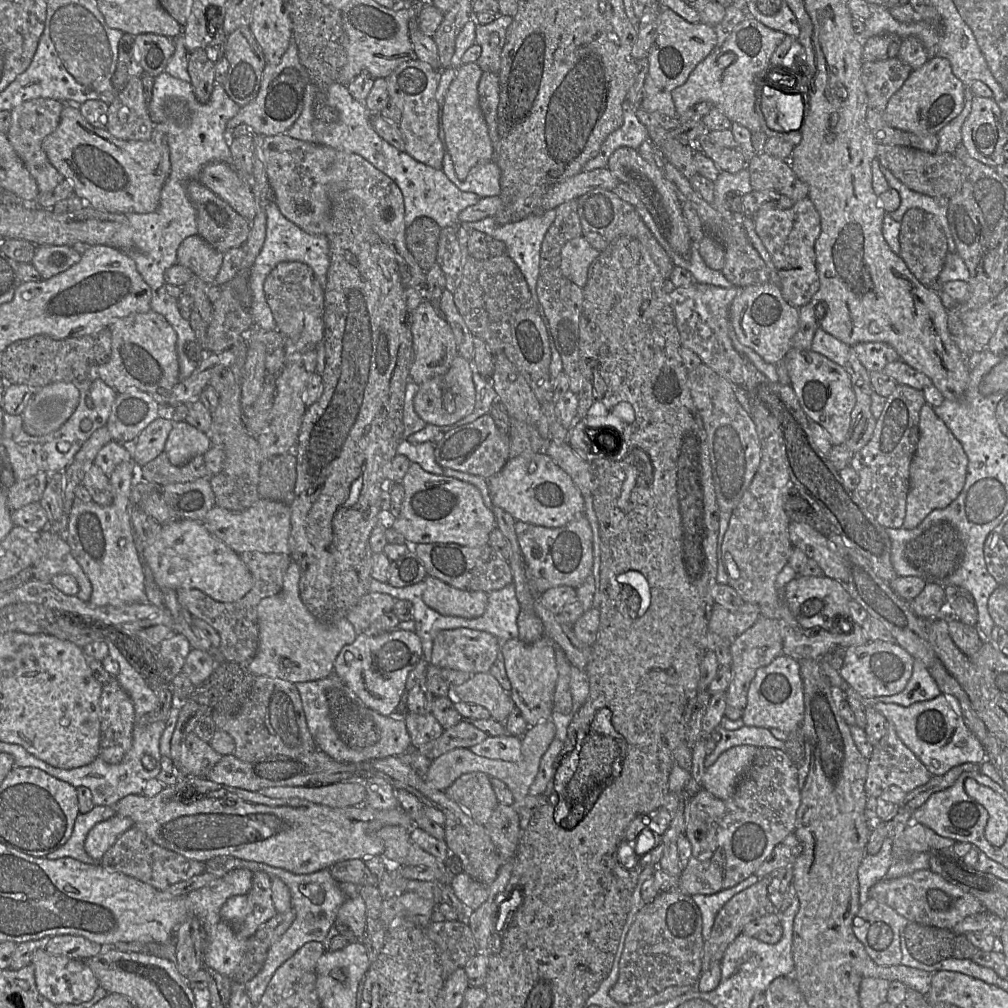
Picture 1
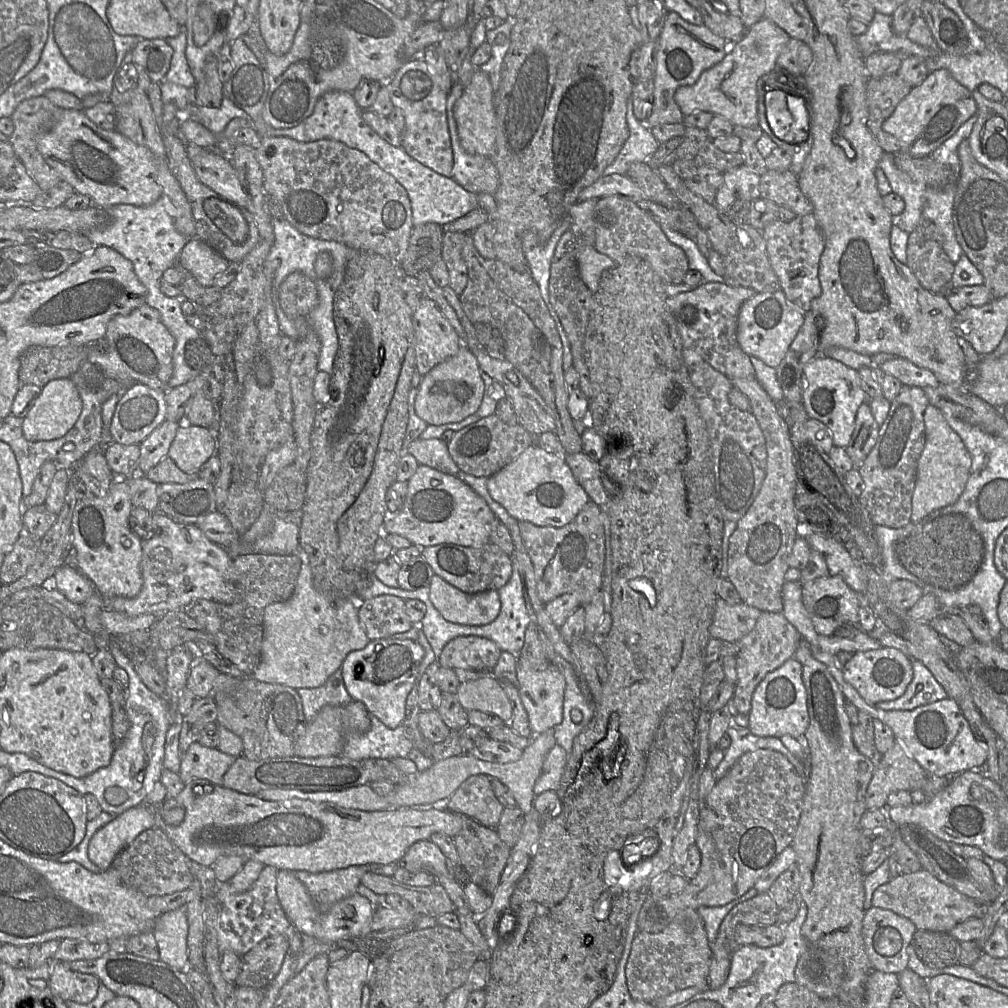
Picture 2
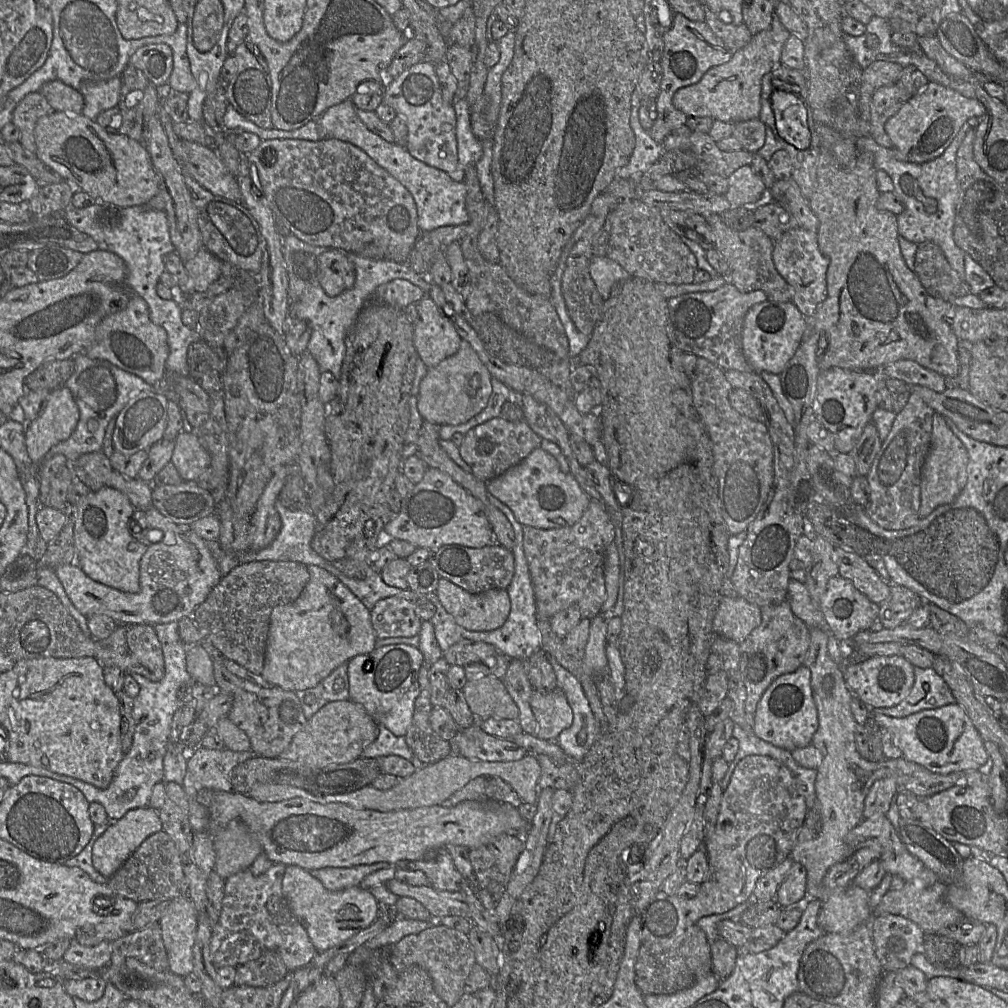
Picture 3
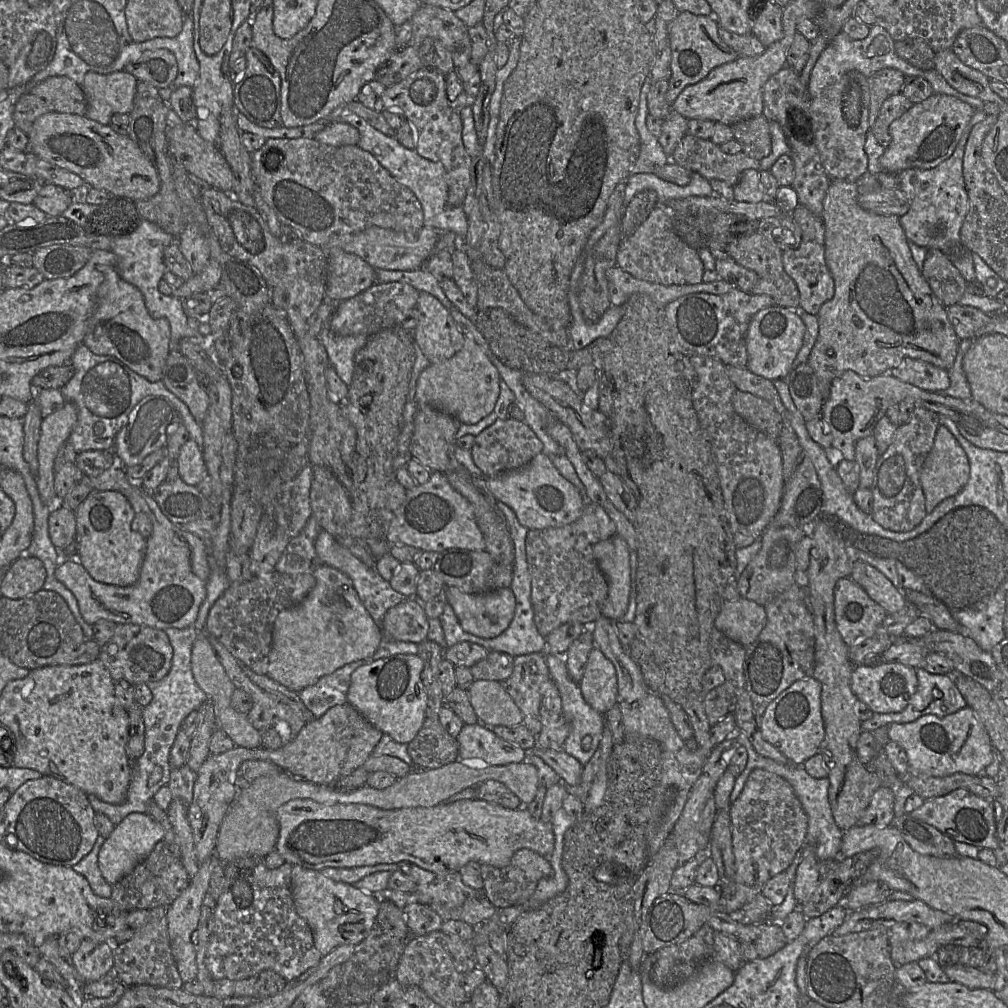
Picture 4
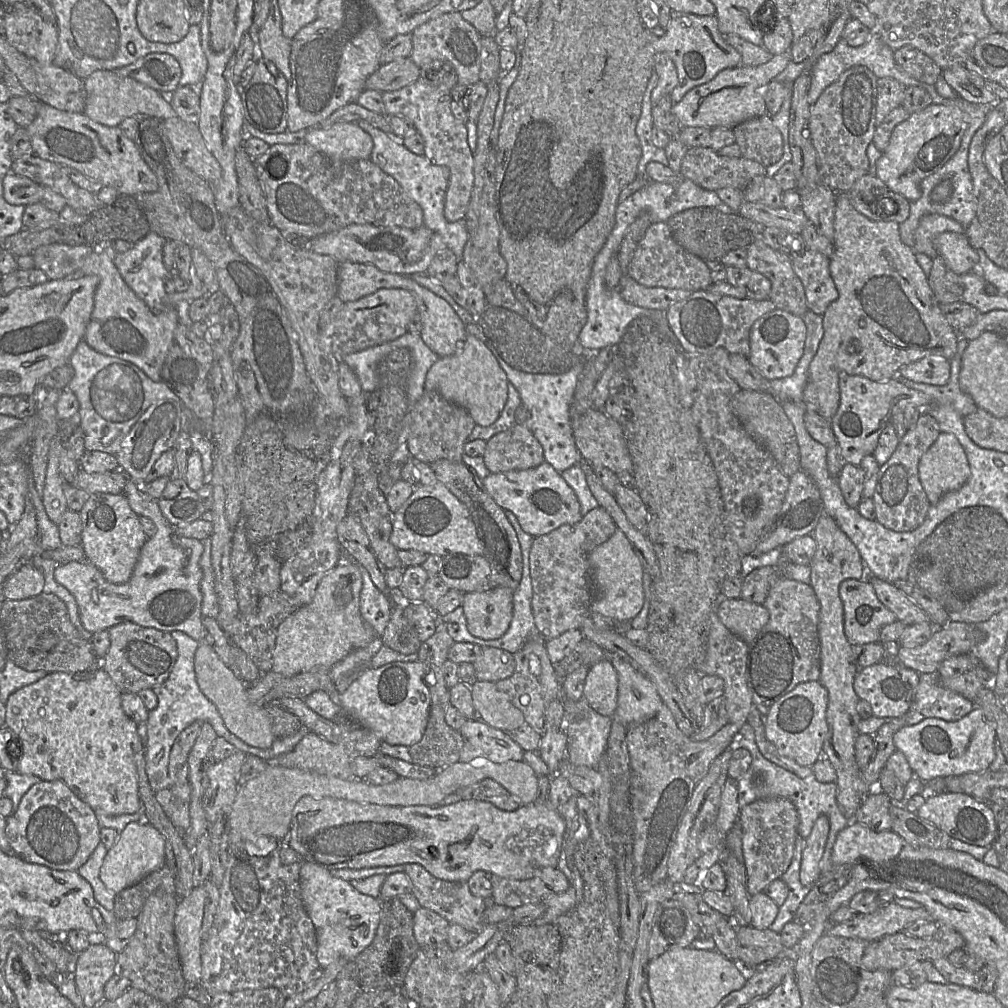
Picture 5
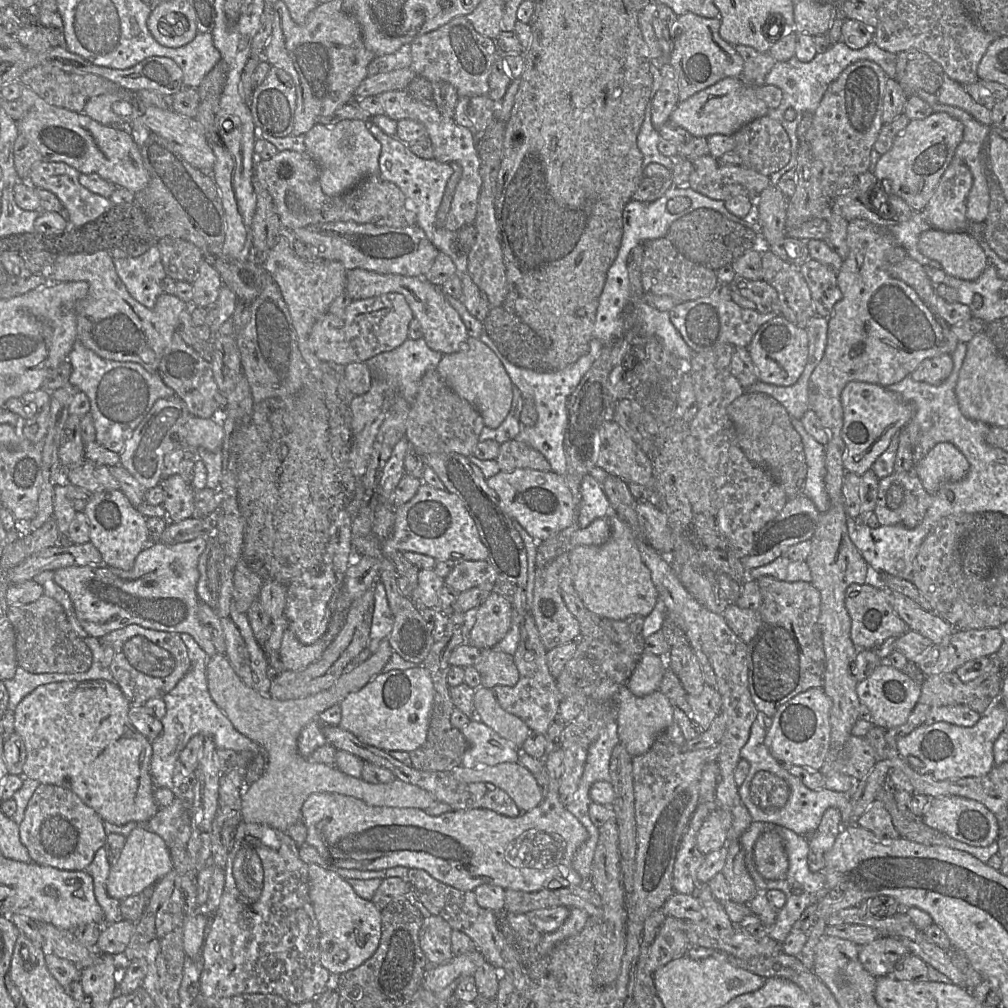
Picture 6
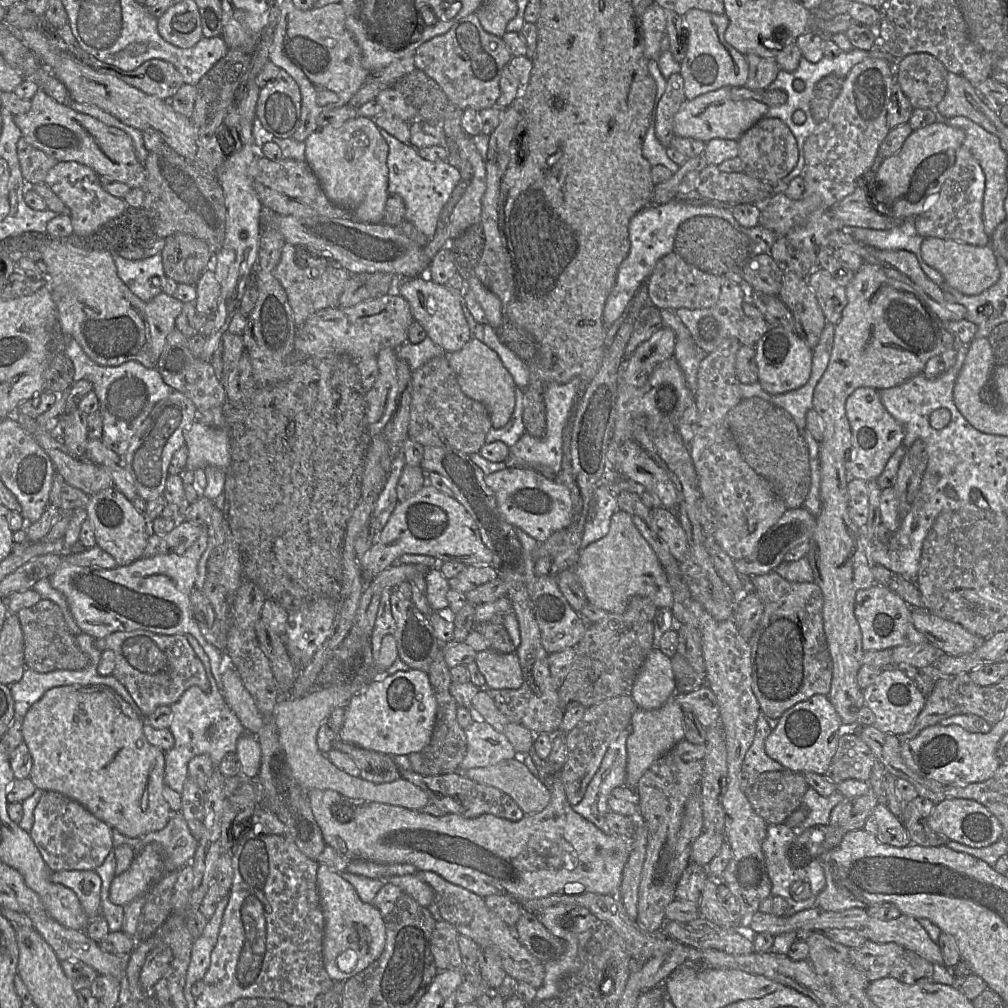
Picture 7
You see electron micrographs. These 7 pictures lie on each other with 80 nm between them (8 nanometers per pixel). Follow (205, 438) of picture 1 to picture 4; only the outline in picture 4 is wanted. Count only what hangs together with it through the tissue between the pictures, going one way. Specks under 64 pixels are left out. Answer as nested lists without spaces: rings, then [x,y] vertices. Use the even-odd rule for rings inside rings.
[[[192,439],[182,445],[174,463],[178,468],[180,478],[188,485],[197,486],[207,475],[203,450]]]

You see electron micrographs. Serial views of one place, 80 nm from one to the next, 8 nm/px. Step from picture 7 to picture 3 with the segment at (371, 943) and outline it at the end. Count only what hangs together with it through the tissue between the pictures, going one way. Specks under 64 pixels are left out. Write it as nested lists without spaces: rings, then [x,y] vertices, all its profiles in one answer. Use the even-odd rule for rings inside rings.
[[[295,865],[286,866],[282,892],[291,912],[304,926],[318,952],[333,948],[367,929],[380,913],[380,904],[368,889],[354,886],[329,891],[309,871]]]

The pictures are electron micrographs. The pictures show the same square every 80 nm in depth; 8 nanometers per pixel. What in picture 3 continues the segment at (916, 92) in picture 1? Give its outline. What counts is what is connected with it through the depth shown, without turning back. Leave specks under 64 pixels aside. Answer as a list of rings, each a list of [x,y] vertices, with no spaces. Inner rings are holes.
[[[929,82],[885,122],[884,129],[890,137],[891,149],[897,159],[924,163],[940,156],[970,118],[981,118],[985,114],[985,106],[977,99],[965,97],[951,88]]]

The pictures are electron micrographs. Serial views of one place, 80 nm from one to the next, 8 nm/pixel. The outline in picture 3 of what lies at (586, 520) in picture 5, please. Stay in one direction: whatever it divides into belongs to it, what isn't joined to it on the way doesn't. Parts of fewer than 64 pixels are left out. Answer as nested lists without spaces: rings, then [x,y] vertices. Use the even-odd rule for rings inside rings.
[[[591,500],[577,523],[569,527],[540,529],[523,527],[523,549],[527,560],[536,600],[538,620],[550,620],[557,612],[570,606],[577,606],[582,618],[589,620],[602,613],[606,599],[604,558],[607,547],[615,539],[615,527],[607,509],[600,501]]]

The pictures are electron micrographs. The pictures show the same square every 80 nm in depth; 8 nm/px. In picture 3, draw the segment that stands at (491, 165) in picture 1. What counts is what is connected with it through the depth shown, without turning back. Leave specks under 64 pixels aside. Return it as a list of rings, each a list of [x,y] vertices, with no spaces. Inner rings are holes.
[[[466,97],[453,104],[456,114],[458,162],[465,170],[475,165],[483,155],[482,142],[473,134],[470,121],[470,104]]]

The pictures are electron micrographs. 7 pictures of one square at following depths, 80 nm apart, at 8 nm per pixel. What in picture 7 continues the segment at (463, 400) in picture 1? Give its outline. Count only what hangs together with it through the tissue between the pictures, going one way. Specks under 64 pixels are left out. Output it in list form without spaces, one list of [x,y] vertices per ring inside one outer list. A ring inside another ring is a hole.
[[[470,339],[459,351],[447,353],[446,358],[456,374],[462,392],[487,408],[492,428],[503,427],[510,419],[515,407],[516,385],[497,353],[482,341]]]

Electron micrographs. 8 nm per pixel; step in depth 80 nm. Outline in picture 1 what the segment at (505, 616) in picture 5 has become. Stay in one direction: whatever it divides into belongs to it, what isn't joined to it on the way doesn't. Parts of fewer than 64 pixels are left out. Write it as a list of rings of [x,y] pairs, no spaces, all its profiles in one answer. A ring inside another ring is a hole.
[[[427,576],[425,583],[423,601],[444,616],[471,619],[485,612],[488,602],[486,592],[461,590],[432,576]]]

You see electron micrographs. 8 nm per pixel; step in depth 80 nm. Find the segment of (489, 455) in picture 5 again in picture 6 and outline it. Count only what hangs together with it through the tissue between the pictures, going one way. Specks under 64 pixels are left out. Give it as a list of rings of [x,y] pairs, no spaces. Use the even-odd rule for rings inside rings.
[[[515,439],[500,444],[495,461],[500,471],[525,468],[543,472],[552,471],[549,462],[540,452]]]

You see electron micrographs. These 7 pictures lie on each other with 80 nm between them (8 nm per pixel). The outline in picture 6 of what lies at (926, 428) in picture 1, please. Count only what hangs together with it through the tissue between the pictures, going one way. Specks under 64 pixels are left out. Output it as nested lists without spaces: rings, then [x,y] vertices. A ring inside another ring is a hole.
[[[949,442],[936,444],[916,464],[917,476],[929,494],[935,493],[943,484],[960,481],[968,471],[968,461]]]

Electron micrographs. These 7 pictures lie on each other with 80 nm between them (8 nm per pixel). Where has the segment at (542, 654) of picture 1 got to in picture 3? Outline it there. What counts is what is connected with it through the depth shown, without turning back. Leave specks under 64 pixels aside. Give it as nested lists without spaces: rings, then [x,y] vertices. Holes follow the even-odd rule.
[[[559,688],[550,692],[534,690],[530,705],[537,721],[536,736],[541,740],[555,741],[573,723],[572,709]]]

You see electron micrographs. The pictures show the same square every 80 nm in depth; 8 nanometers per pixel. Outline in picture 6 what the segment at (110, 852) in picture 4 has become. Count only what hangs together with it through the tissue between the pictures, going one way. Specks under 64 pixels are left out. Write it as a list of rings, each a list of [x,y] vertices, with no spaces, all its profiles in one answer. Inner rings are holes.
[[[145,825],[136,826],[125,838],[125,845],[120,855],[111,862],[107,879],[107,892],[119,901],[153,886],[173,871],[173,863],[164,840],[147,830]]]

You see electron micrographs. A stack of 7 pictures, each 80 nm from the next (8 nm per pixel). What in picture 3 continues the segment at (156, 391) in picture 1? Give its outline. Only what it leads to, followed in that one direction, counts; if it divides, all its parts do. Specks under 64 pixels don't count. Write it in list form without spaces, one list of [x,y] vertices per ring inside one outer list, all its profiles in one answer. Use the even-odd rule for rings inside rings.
[[[131,292],[126,308],[106,316],[96,326],[94,341],[85,354],[91,359],[107,360],[152,386],[162,386],[170,353],[168,334],[163,326],[151,321],[147,302],[137,293]]]

